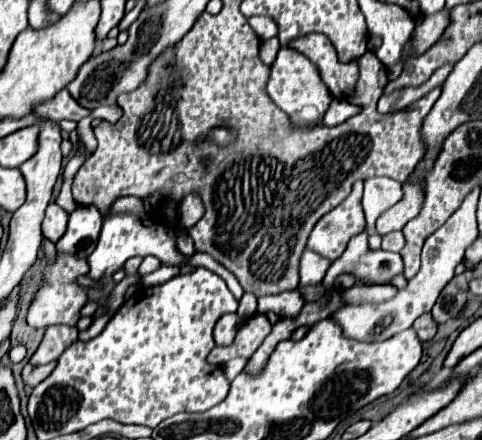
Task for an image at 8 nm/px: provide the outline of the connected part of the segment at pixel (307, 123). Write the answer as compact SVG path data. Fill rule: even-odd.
M291 47L279 49L279 53L271 65L271 75L267 81L267 95L275 101L275 105L279 109L283 109L289 115L291 123L301 129L321 125L325 111L329 109L329 105L333 101L327 85L319 77L317 67L305 55L299 55L299 51L293 51Z

